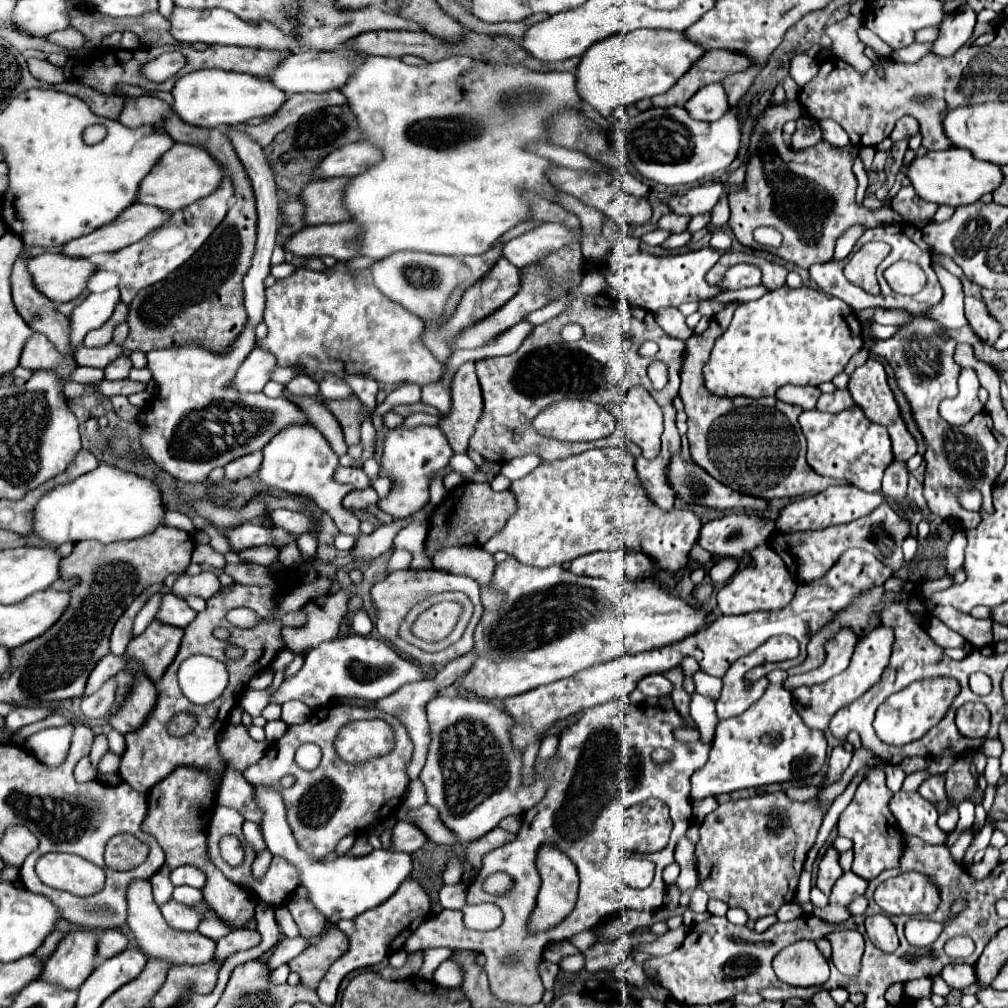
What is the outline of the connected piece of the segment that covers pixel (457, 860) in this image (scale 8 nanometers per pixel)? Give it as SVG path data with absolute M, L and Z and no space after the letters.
M454 856L452 857L448 865L446 867L446 870L443 873L443 882L444 884L456 884L461 881L461 877L463 874L462 870L462 862L464 860L464 857Z

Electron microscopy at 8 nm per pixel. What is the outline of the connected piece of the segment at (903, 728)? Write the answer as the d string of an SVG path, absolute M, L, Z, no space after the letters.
M937 677L937 679L925 679L925 681L915 681L911 683L909 687L893 693L891 697L887 697L887 701L877 709L877 715L875 715L875 731L879 735L879 739L887 745L907 745L911 741L917 741L921 739L933 725L937 725L949 705L953 703L953 699L957 697L957 691L959 689L959 683L955 679L949 679L949 677Z

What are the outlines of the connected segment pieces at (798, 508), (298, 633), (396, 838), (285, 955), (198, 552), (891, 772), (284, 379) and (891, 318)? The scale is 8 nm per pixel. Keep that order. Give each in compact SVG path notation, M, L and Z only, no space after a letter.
M853 485L849 487L829 487L823 493L805 494L791 500L784 508L780 510L780 516L775 520L775 532L792 533L809 529L825 529L833 523L845 523L853 521L857 517L863 517L871 513L877 503L881 503L881 495L875 493L865 493Z
M345 589L313 599L305 605L307 611L307 625L293 629L293 627L283 627L283 637L287 641L287 649L293 653L305 655L313 647L325 641L337 639L343 615L347 613L347 601L349 595Z
M397 821L397 825L393 827L393 845L391 845L391 849L413 853L413 851L421 849L427 841L429 841L427 835L419 827L413 827L413 823Z
M295 937L295 939L283 939L283 941L279 941L277 943L277 947L275 947L275 953L273 953L273 957L267 961L267 965L271 967L271 969L277 969L279 965L283 965L283 963L289 963L293 957L297 957L301 951L305 951L309 947L309 939L305 939L305 937Z
M195 545L195 551L193 551L193 561L195 563L205 563L205 565L211 565L211 567L219 567L223 569L225 567L225 557L217 551L213 551L209 545Z
M887 765L885 773L888 779L888 788L896 793L901 789L902 782L906 777L906 774L903 772L899 765Z
M276 367L271 374L271 380L287 385L295 375L301 374L304 373L296 367Z
M863 309L857 313L857 317L861 321L873 319L881 325L905 325L911 319L911 315L905 311L885 311L885 309Z

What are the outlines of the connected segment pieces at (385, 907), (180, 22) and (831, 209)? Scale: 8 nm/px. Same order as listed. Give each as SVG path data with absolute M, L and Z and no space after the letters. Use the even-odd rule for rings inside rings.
M407 879L399 891L389 897L385 903L381 903L381 907L375 907L373 911L365 911L361 913L357 919L353 921L341 921L337 923L337 927L349 937L349 951L345 955L341 955L327 971L325 979L319 983L319 997L323 1003L333 1005L335 1003L335 995L337 995L337 987L341 983L341 979L355 971L355 969L363 969L363 967L373 967L379 965L383 961L383 957L389 957L391 953L399 951L407 937L421 925L421 921L425 919L427 911L431 909L431 899L429 895L423 891L423 887L415 881L415 879Z
M173 7L169 15L169 33L179 41L179 43L219 43L219 45L239 45L239 47L263 47L263 49L273 49L273 51L295 51L301 45L297 43L295 37L283 35L275 25L271 23L245 23L237 19L237 15L225 11L225 9L183 9L183 7Z
M787 101L785 105L771 106L759 119L751 135L749 147L749 167L745 173L745 189L729 195L731 219L729 225L735 237L753 249L769 251L785 261L791 261L803 269L813 263L825 263L833 259L833 249L837 237L851 225L863 223L867 229L879 225L901 223L899 213L891 207L867 209L857 203L857 179L853 175L853 147L835 149L823 145L823 149L793 151L781 139L781 129L789 119L801 115L797 101ZM761 225L775 227L783 235L779 247L765 247L753 239L753 231Z

